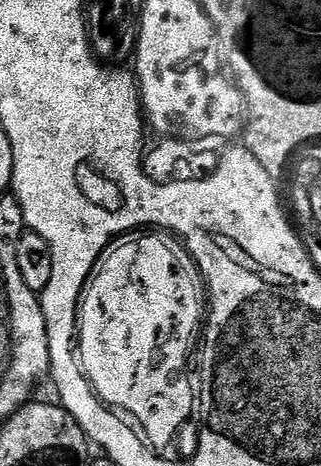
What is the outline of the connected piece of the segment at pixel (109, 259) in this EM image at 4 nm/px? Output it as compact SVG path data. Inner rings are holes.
M151 230L142 237L125 233L112 240L95 261L95 269L83 287L77 327L77 357L83 375L100 402L118 403L118 411L134 419L148 446L163 446L163 442L175 434L175 426L187 418L187 410L191 410L191 390L187 390L187 382L183 382L183 374L179 374L179 370L183 370L183 354L187 354L187 338L191 338L191 326L195 326L195 318L199 318L199 278L195 278L194 266L191 266L187 255L179 250L179 246L175 246L175 242L171 242L171 238L166 238L163 232Z

